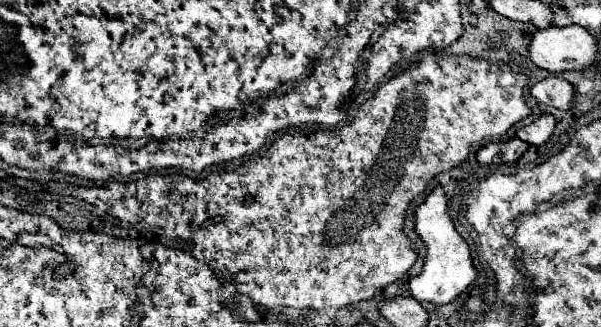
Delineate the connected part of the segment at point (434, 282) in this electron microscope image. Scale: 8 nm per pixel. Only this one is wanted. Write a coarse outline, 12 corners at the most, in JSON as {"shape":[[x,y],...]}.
{"shape":[[440,187],[416,209],[426,251],[408,283],[420,303],[452,303],[478,271]]}

